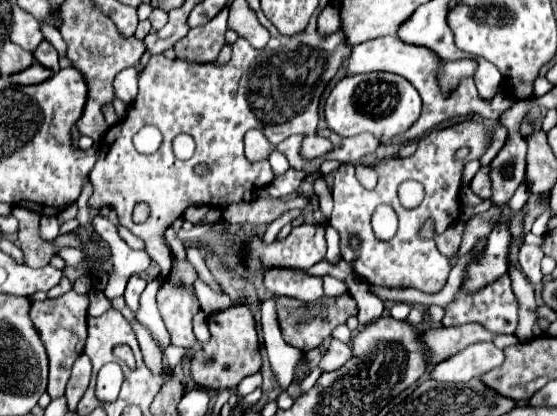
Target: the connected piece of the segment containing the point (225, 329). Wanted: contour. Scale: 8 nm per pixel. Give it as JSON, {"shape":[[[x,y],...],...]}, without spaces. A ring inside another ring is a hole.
{"shape":[[[234,306],[208,316],[210,340],[190,358],[190,374],[196,386],[224,390],[240,384],[242,378],[260,372],[262,356],[258,348],[258,332],[254,330],[254,314],[250,306]],[[212,358],[212,362],[208,362]]]}

